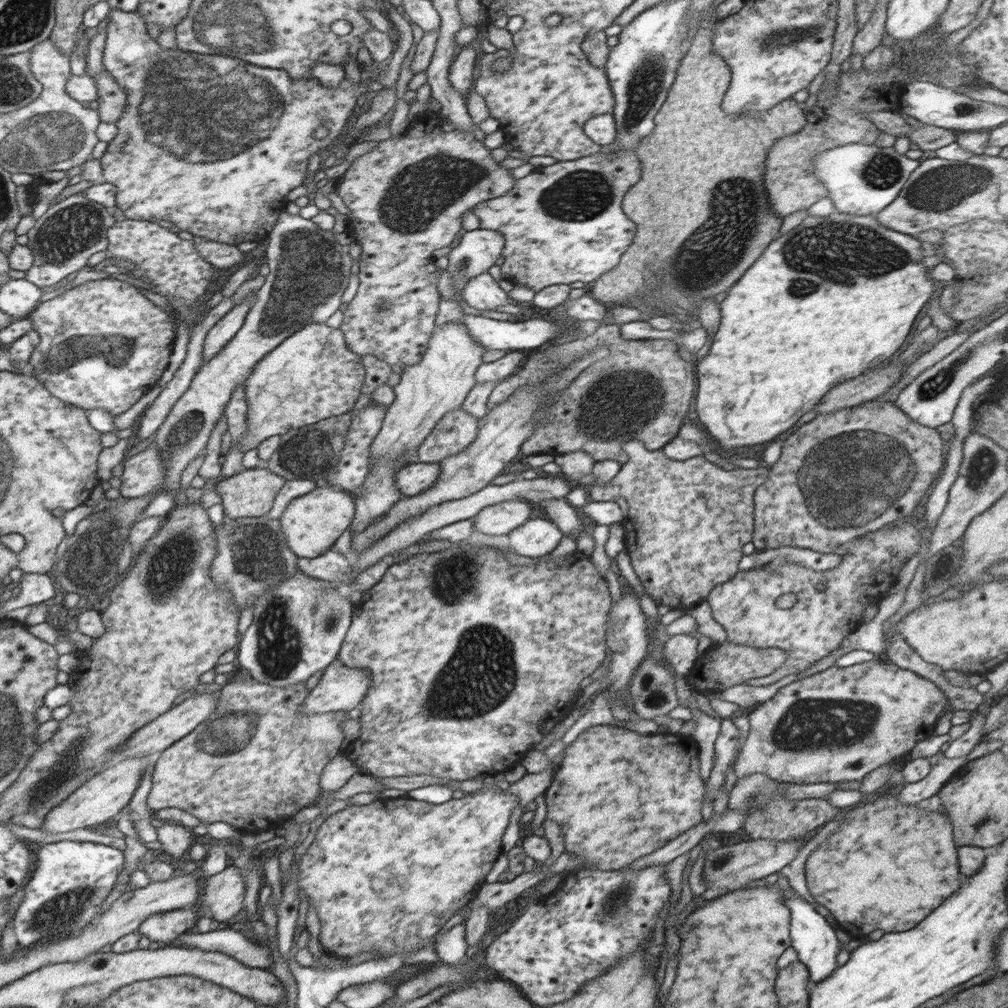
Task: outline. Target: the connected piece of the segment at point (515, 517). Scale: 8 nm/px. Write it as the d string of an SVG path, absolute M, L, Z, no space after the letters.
M514 499L483 508L472 518L474 530L481 534L481 539L488 534L508 535L532 516L528 504L526 500Z

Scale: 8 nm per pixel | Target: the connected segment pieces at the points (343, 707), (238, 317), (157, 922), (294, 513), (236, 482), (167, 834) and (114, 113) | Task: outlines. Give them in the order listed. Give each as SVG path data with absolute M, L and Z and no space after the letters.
M340 659L324 669L318 685L303 700L301 714L350 711L360 706L369 689L370 672L367 668L348 668Z
M256 294L247 296L247 299L240 304L234 305L230 312L227 312L218 322L206 333L201 356L202 365L212 360L229 342L244 324L245 316L248 314Z
M184 908L172 910L149 916L140 923L138 932L150 939L150 941L169 943L178 936L189 932L196 924L196 912L194 909Z
M315 487L287 504L282 516L281 530L286 536L286 545L299 558L316 558L334 549L334 544L350 527L355 515L355 504L351 492L332 487Z
M264 464L259 468L241 470L212 486L222 498L225 516L241 519L266 516L285 483L282 476L270 472Z
M164 822L157 828L157 837L162 844L161 851L166 851L173 858L172 866L179 868L186 862L188 849L192 846L192 829L174 822Z
M104 71L97 76L92 76L98 89L100 116L108 124L116 124L123 115L127 103L126 93L116 84L114 77Z

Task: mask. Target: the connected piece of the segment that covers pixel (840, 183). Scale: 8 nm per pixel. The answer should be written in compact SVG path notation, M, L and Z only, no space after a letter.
M852 143L818 153L813 162L813 175L824 183L828 197L839 213L866 216L877 214L892 204L919 164L918 159L899 154L894 147Z

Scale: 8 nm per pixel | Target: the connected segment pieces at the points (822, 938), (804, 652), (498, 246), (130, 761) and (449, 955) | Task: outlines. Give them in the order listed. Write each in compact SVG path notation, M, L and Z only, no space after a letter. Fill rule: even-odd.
M789 886L786 887L786 892L784 892L784 905L788 907L791 916L791 926L789 928L791 948L796 951L799 961L807 966L809 980L812 985L822 982L832 974L833 970L836 970L836 955L840 950L848 950L851 953L852 950L856 950L856 948L869 941L869 938L852 937L850 948L840 949L840 942L838 942L838 936L834 928L816 912L810 902L806 902L800 894L796 894Z
M909 518L898 519L847 545L848 553L832 570L812 570L797 564L787 564L779 570L738 570L730 580L715 586L706 600L713 619L726 630L727 642L756 648L776 647L787 654L784 664L776 672L745 683L768 686L788 675L803 672L836 650L844 637L863 623L866 606L878 604L888 596L897 574L908 558L917 554L922 539L920 532L909 523ZM819 582L825 582L824 591L816 589ZM790 592L796 594L797 602L788 609L778 608L776 600Z
M485 228L466 231L459 241L447 255L449 265L445 269L456 294L461 294L471 278L488 272L503 256L505 245L504 237L499 232Z
M158 753L153 756L135 756L135 758L126 758L115 765L104 767L102 771L94 774L70 796L67 796L62 803L51 808L41 830L50 834L60 834L60 832L72 832L78 828L90 828L90 826L95 827L96 824L108 822L112 816L116 816L122 808L127 806L142 775L150 766L154 767L158 756Z
M465 923L455 925L446 932L439 931L434 938L432 948L443 964L456 966L465 961L468 952Z

